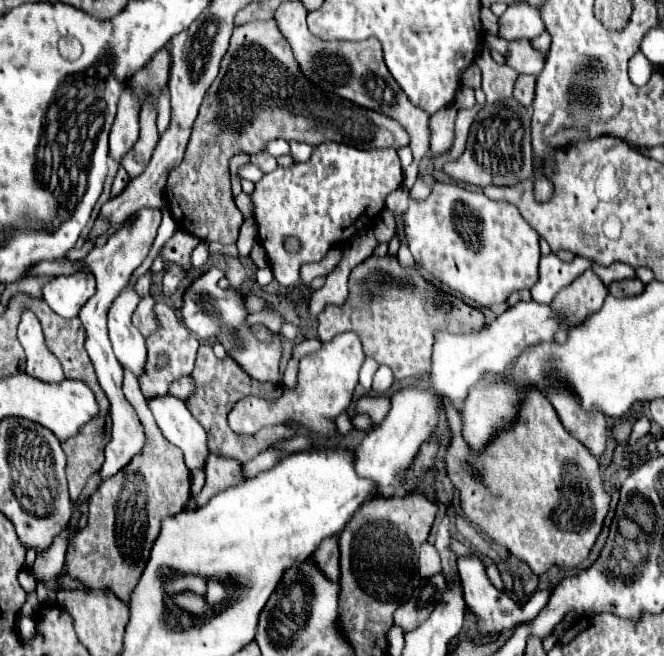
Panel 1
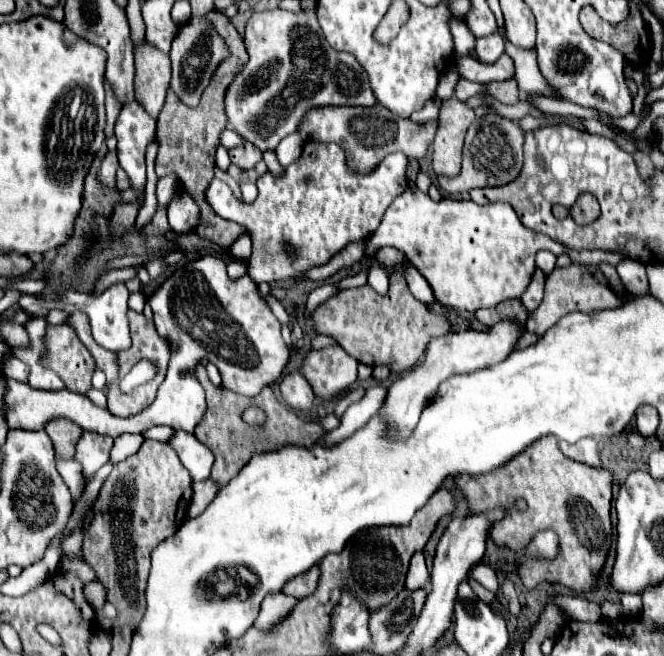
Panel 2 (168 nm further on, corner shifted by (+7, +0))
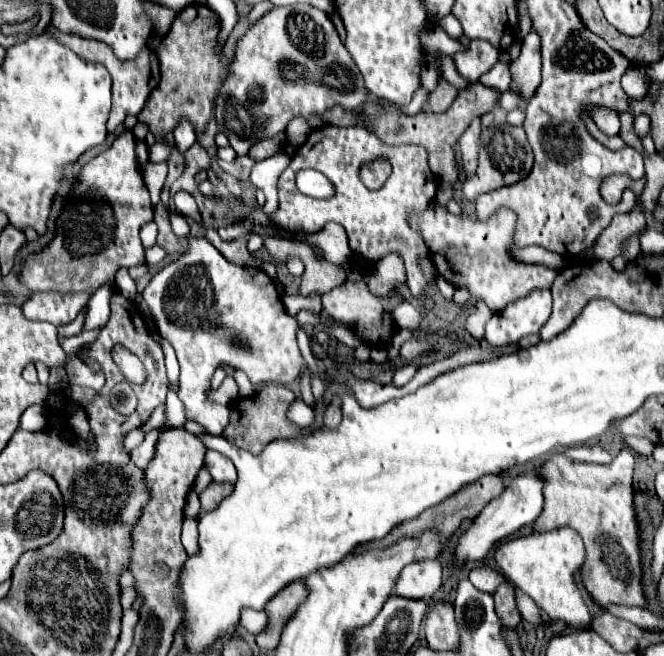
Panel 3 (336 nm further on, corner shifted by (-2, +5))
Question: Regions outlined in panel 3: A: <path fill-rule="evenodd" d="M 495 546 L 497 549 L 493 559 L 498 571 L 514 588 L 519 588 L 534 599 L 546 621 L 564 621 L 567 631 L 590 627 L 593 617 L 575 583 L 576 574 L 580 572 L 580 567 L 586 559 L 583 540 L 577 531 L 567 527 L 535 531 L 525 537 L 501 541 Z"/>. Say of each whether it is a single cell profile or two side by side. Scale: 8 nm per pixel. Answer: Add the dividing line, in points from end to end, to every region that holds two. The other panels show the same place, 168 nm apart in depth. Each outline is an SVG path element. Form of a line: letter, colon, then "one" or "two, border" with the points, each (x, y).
A: one

